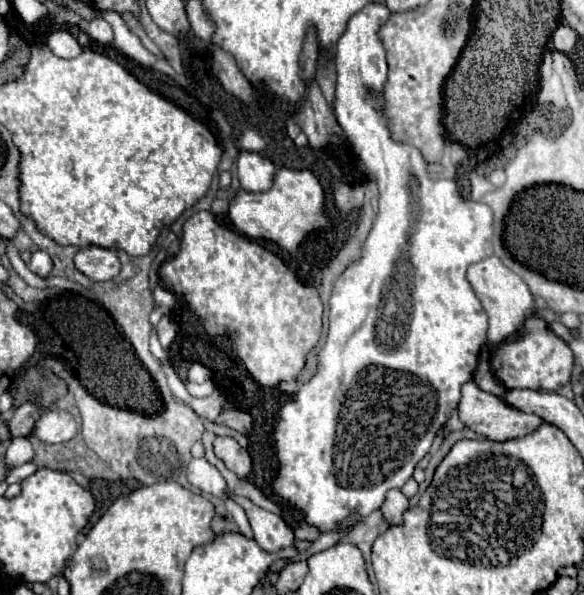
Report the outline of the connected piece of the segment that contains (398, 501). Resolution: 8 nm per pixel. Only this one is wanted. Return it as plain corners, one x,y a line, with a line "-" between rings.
388,490
386,494
386,500
382,504
382,516
384,520
390,524
390,526
400,526
402,524
402,516
404,512
408,510
408,498
398,490

